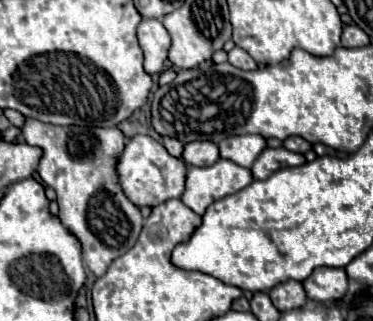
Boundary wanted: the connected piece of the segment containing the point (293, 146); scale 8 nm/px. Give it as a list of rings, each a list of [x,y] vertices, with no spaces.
[[[289,136],[287,140],[283,140],[283,146],[291,152],[301,152],[301,154],[311,150],[311,144],[307,140],[303,140],[301,136]]]

